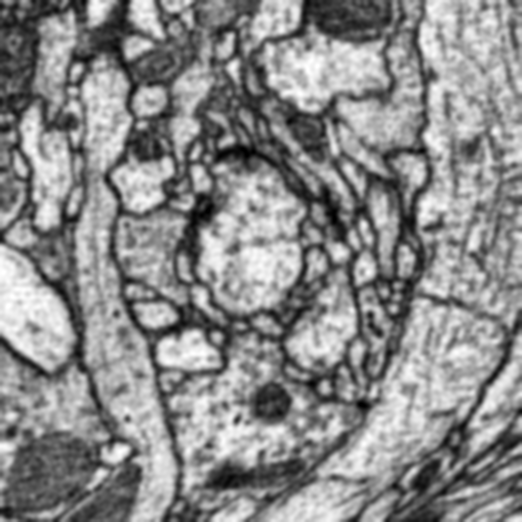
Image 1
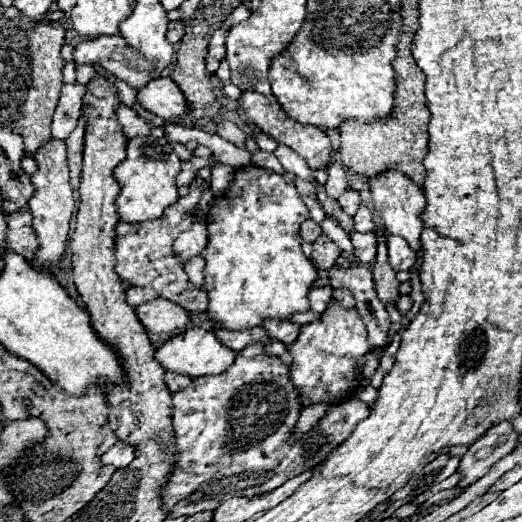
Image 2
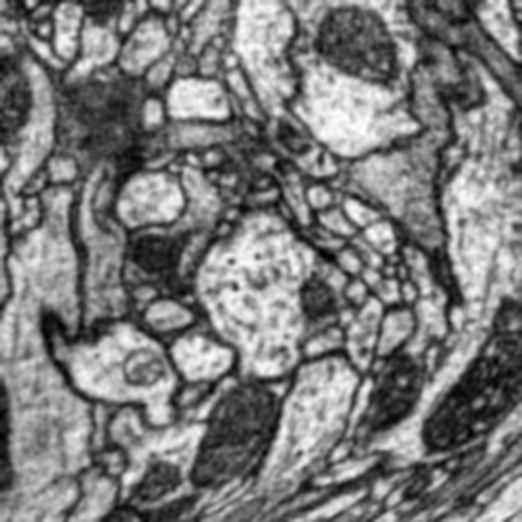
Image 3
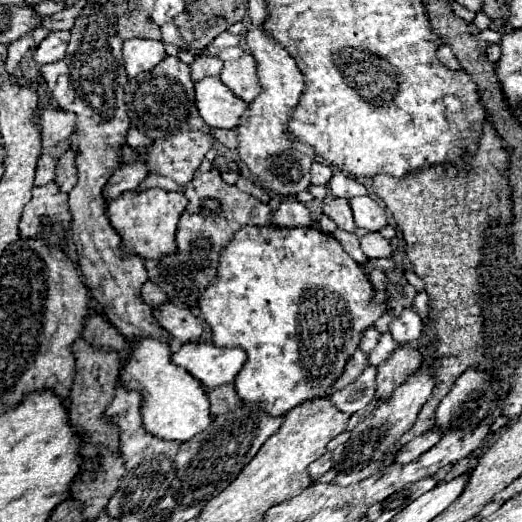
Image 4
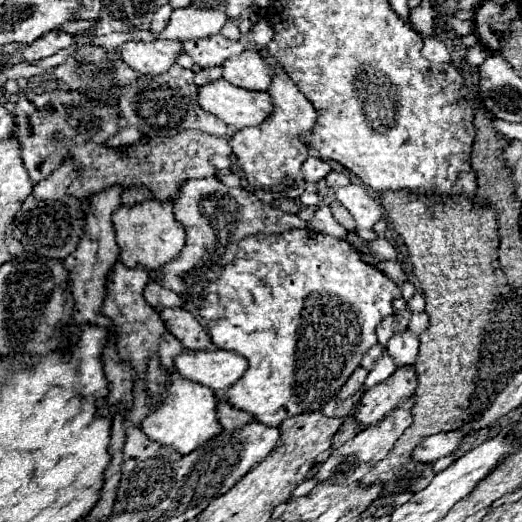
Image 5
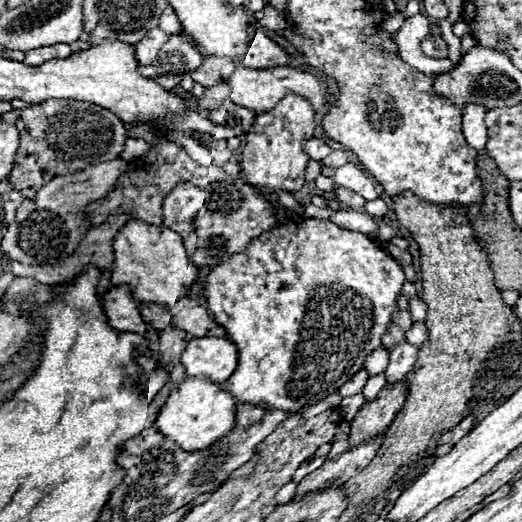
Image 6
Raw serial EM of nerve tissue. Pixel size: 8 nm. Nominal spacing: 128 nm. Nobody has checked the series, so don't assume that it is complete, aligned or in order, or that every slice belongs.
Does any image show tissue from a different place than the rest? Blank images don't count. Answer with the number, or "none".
none

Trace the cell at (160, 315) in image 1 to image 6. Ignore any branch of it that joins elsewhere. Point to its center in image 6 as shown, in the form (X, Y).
(186, 314)

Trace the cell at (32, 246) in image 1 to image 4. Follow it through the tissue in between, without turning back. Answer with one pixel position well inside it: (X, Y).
(48, 214)

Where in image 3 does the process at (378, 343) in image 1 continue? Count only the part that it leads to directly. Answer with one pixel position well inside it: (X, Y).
(293, 183)

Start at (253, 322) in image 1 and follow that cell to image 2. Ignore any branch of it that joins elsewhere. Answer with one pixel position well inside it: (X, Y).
(285, 332)

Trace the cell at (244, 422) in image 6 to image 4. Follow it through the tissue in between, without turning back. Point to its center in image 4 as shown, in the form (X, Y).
(224, 399)

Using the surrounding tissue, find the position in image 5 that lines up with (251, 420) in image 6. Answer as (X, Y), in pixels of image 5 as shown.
(248, 434)

